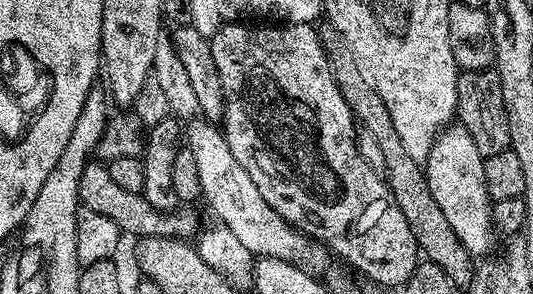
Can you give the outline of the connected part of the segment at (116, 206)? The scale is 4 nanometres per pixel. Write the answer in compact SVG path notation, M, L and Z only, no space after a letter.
M90 162L85 165L81 181L79 182L80 203L84 207L95 210L99 214L107 214L120 226L122 233L133 235L133 238L143 236L176 236L178 238L189 238L198 231L197 220L189 212L182 210L172 210L170 212L160 212L157 208L152 208L145 200L144 195L131 190L123 190L123 186L118 186L109 173L108 167L101 162Z

